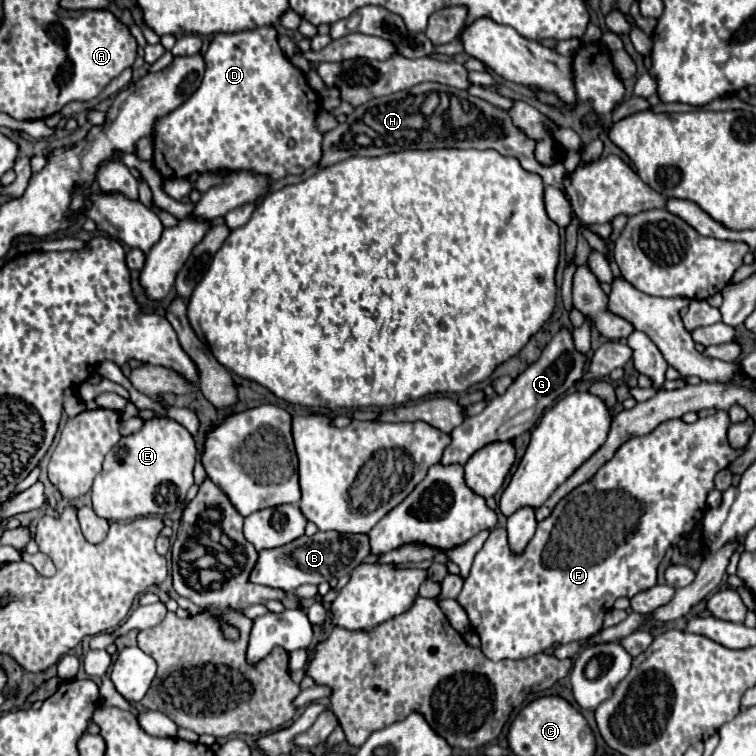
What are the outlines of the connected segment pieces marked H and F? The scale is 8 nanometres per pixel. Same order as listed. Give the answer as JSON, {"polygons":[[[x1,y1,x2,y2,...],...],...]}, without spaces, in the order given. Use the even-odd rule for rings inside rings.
{"polygons":[[[422,82,422,84,416,84,416,86,408,88,408,90,396,92,396,94,392,94,392,96,384,96,384,98,380,98,380,100,370,100,370,102,358,106,358,108,348,116,348,120,346,120,344,124,338,124,334,130,330,130,330,132,324,134,324,156,322,156,320,164,322,164,322,166,332,166,332,164,342,162,342,160,352,158,352,156,382,156,382,154,400,152,400,150,432,150,432,148,476,148,476,150,492,150,492,148,494,148,494,150,500,152,502,156,512,156,512,158,516,158,516,160,522,164,524,170,528,170,528,172,532,172,532,174,538,174,538,176,544,180,544,184,552,184,552,186,556,186,556,188,562,188,562,176,564,176,564,160,562,160,562,156,556,156,556,162,554,162,554,164,544,166,544,164,540,164,540,162,536,160,536,156,534,156,536,144,538,144,538,140,530,138,524,130,520,130,520,128,512,122,512,118,510,118,510,114,508,114,506,110,502,110,502,108,498,108,498,106,494,106,494,104,482,100,482,98,476,98,476,96,468,94,468,90,458,90,458,88,454,88,454,86,446,86,446,84,438,84,438,82]],[[718,410,708,418,698,418,694,424,668,420,650,434,624,442,592,480,564,496,554,512,544,522,538,522,534,538,520,554,510,550,502,528,490,530,490,538,476,554,464,588,456,598,482,640,484,656,490,660,522,660,554,644,588,638,602,628,604,614,612,610,616,598,632,598,656,586,656,568,664,552,680,534,690,532,702,520,706,496,714,490,714,476,746,450,730,446,728,428,728,414]]]}

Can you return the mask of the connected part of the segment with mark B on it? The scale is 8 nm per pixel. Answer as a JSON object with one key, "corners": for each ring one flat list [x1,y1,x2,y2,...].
{"corners":[[316,532,314,536,300,536,290,544,272,550,260,550,258,562,250,572,250,582,280,588,284,592,294,592,302,584,330,582,332,578,342,578,350,574,368,556,368,536,366,534,338,534,338,532]]}

